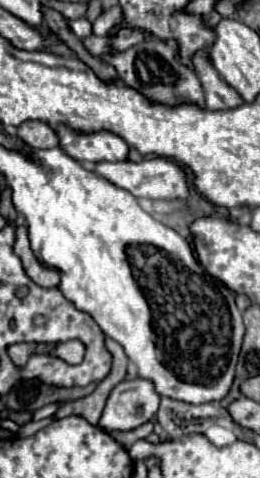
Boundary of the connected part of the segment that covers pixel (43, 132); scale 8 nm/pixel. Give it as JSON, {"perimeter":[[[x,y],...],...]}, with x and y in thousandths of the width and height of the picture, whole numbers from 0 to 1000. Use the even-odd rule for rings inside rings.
{"perimeter":[[[88,255],[65,268],[65,285],[119,310],[212,310],[212,305],[227,305],[219,276],[173,255]]]}

